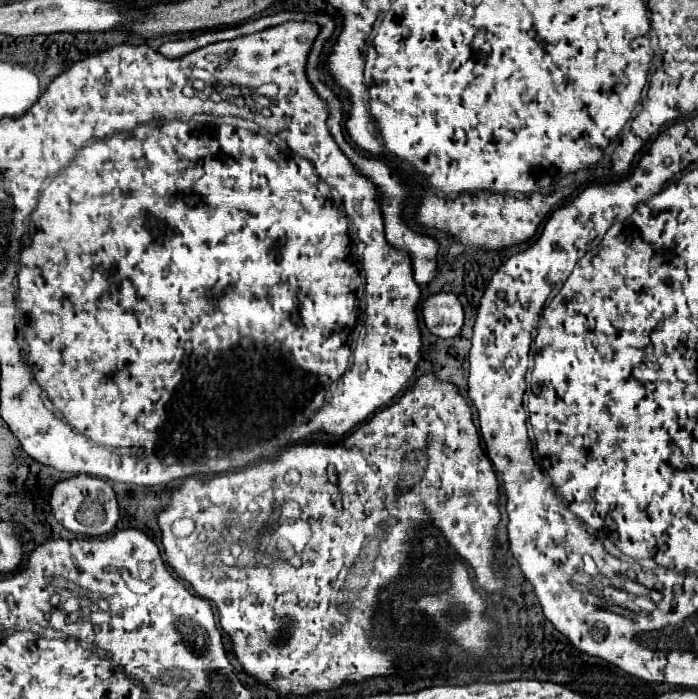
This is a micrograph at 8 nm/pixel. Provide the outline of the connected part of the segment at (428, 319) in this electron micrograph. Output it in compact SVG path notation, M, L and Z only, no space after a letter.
M431 294L421 306L425 326L441 338L453 338L463 326L463 308L455 294Z

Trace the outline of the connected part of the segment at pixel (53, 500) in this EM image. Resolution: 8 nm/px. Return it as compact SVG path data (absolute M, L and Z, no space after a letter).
M77 474L69 480L61 480L51 488L49 506L57 522L61 522L67 530L83 536L103 536L109 534L119 520L119 506L113 488L109 482L101 478L93 478L87 474Z

